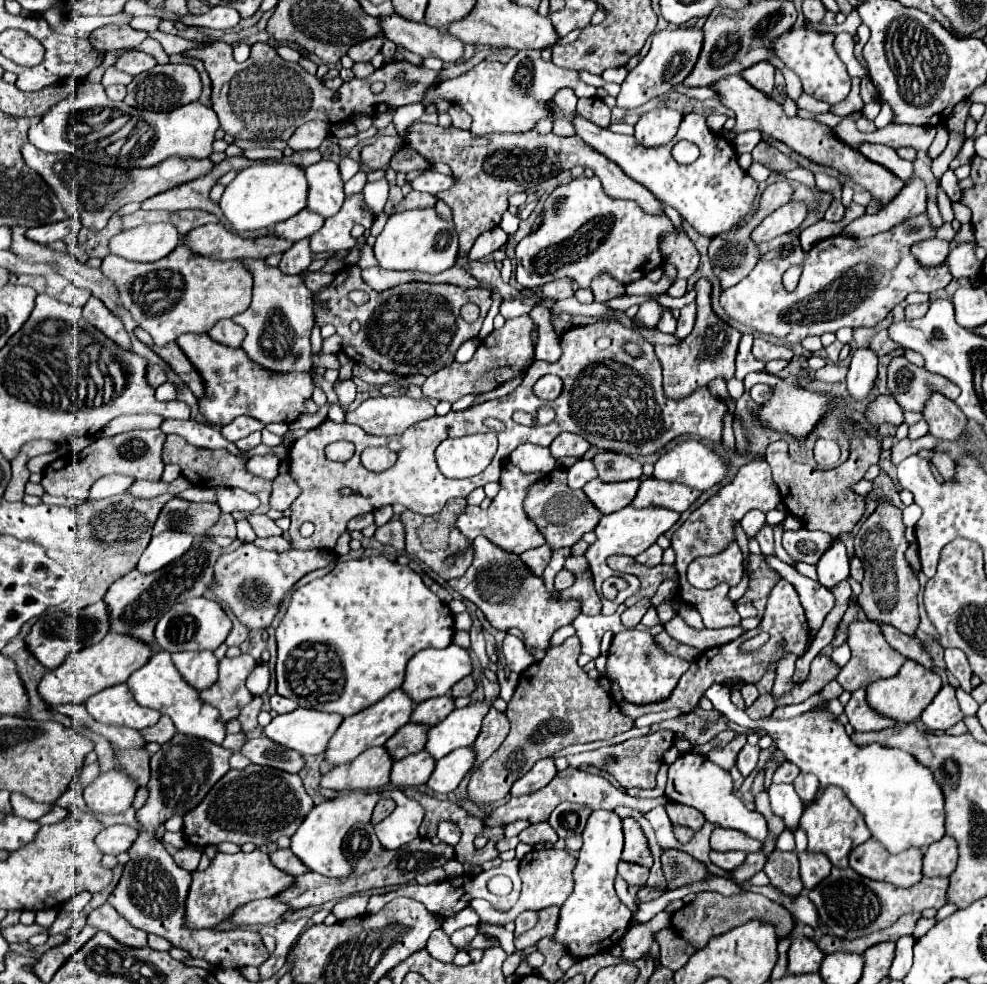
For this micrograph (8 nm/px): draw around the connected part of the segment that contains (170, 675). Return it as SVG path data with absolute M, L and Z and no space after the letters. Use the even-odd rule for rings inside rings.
M158 651L158 655L154 655L142 669L132 673L128 679L128 687L142 707L152 707L162 715L168 715L174 721L178 733L210 739L216 745L222 745L226 737L226 723L220 719L218 709L200 701L200 693L184 681L184 677L174 667L168 651Z

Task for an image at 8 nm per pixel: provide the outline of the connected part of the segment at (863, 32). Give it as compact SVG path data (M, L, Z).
M862 23L857 29L857 36L859 38L859 40L858 40L858 42L855 43L854 54L856 55L856 58L858 59L858 61L860 61L860 63L862 63L862 65L864 65L864 68L867 71L867 77L870 78L867 63L862 55L863 46L867 43L867 41L870 38L869 28L865 24Z

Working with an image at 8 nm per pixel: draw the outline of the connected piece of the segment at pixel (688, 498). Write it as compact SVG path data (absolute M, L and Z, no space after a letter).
M648 477L642 481L640 491L636 499L632 501L634 507L648 507L648 505L660 505L668 509L676 509L678 513L686 511L702 491L692 489L682 483L672 483L672 481L662 481L656 477Z

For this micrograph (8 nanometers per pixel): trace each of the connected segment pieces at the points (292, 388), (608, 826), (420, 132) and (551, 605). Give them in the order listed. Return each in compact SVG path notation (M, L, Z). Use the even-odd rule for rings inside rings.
M186 333L176 339L178 347L196 365L206 383L206 395L200 399L200 411L212 423L228 425L232 419L246 415L268 423L294 423L306 413L306 399L312 397L310 373L280 373L280 377L268 377L264 369L256 369L242 349L232 349L212 341L206 333Z
M594 811L582 833L582 839L584 845L580 849L578 865L574 869L576 885L572 895L560 909L560 921L554 935L556 941L562 943L576 959L584 959L600 951L610 951L626 933L632 919L630 909L618 899L614 891L616 865L620 861L624 845L622 819L614 811Z
M414 123L406 139L394 135L394 149L392 137L376 137L376 143L362 149L362 163L370 169L384 167L392 155L402 149L404 145L414 147L428 163L446 163L454 173L454 185L446 193L442 191L438 197L452 209L452 221L456 225L456 233L460 237L458 257L466 257L472 249L478 235L484 231L494 229L502 213L508 209L508 197L518 191L528 191L540 185L540 181L558 175L560 171L572 169L576 165L590 167L602 181L604 191L614 199L632 199L638 205L652 213L662 213L662 203L640 183L632 181L624 171L614 165L608 157L598 153L596 149L588 147L578 135L574 137L558 137L554 133L540 135L532 133L504 133L492 137L472 137L466 129L458 127L440 127L428 123Z
M474 539L474 561L460 579L448 581L448 585L464 599L472 601L498 631L510 627L520 629L526 635L528 649L548 649L550 639L558 627L572 623L580 615L578 599L562 599L558 591L548 591L544 579L534 575L520 559L520 555L500 549L488 539Z

